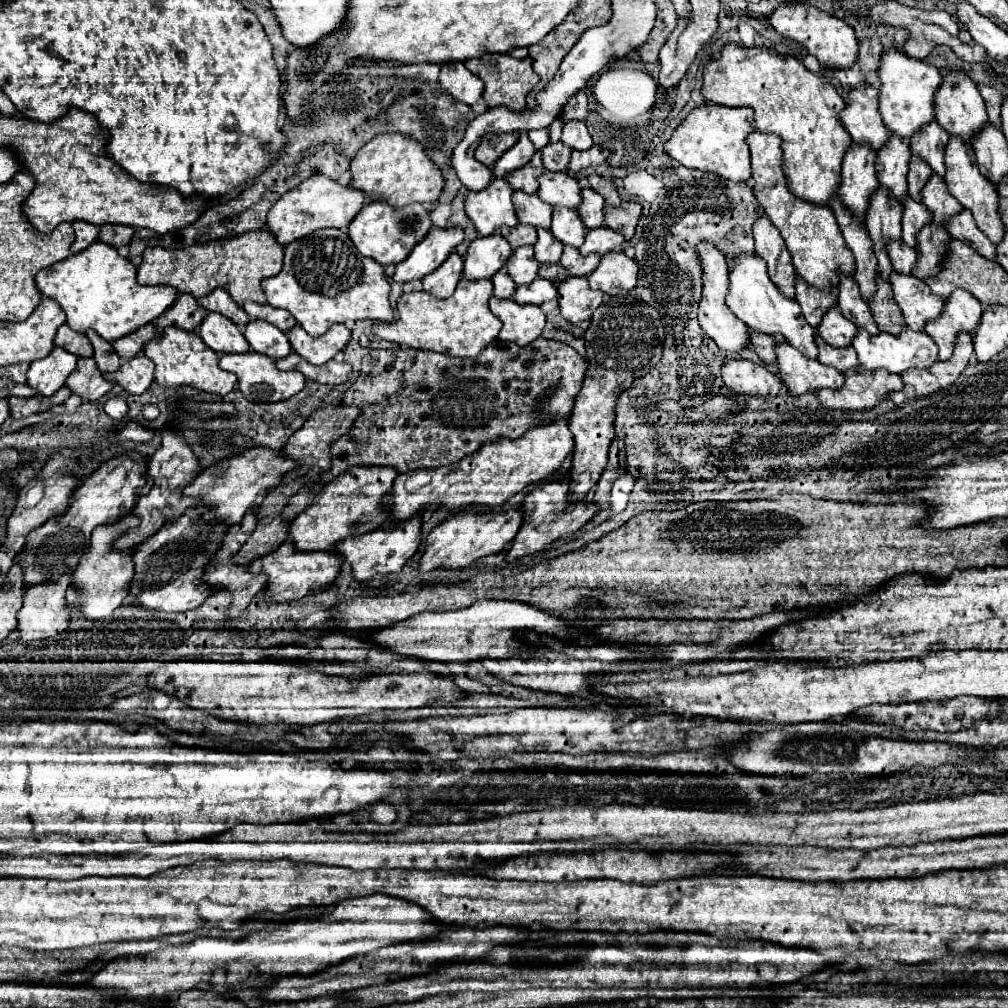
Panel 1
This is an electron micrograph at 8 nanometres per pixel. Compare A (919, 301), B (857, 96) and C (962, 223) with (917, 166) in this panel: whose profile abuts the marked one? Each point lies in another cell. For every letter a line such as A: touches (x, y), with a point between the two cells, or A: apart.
A: apart
B: apart
C: apart

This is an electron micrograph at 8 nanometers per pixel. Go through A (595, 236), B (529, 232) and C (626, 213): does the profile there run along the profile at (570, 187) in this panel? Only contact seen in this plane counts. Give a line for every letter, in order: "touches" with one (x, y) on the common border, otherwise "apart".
A: apart
B: apart
C: apart

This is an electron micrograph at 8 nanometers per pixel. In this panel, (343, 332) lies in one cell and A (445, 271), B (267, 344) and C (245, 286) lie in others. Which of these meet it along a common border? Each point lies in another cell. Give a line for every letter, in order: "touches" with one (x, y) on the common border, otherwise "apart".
A: apart
B: touches (289, 341)
C: apart

